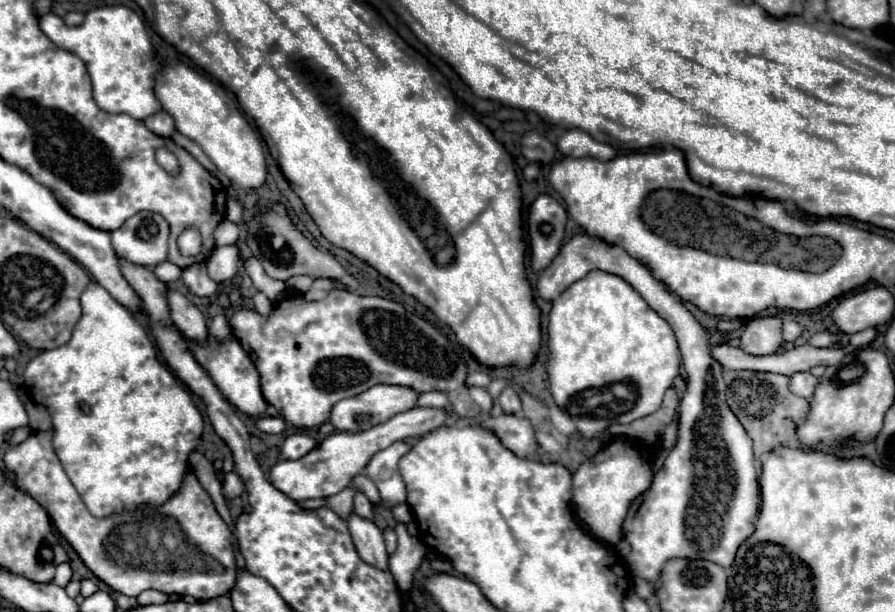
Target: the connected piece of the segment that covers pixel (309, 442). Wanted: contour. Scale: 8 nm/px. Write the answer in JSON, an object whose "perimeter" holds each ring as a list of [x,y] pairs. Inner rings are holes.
{"perimeter":[[[295,433],[291,437],[287,437],[287,441],[281,447],[281,455],[285,459],[301,459],[303,455],[307,455],[309,451],[313,451],[317,447],[317,441],[311,435],[305,433]]]}

